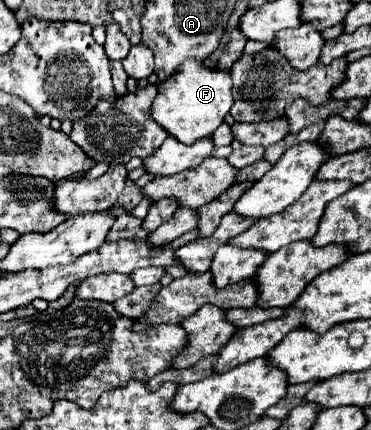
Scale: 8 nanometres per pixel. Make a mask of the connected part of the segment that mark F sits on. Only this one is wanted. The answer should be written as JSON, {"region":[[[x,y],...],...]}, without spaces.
{"region":[[[187,58],[177,68],[177,74],[157,84],[157,96],[151,106],[151,116],[179,142],[191,144],[199,138],[213,134],[223,122],[225,114],[231,110],[231,106],[233,96],[229,72],[223,72],[219,68],[207,68],[203,62]]]}

